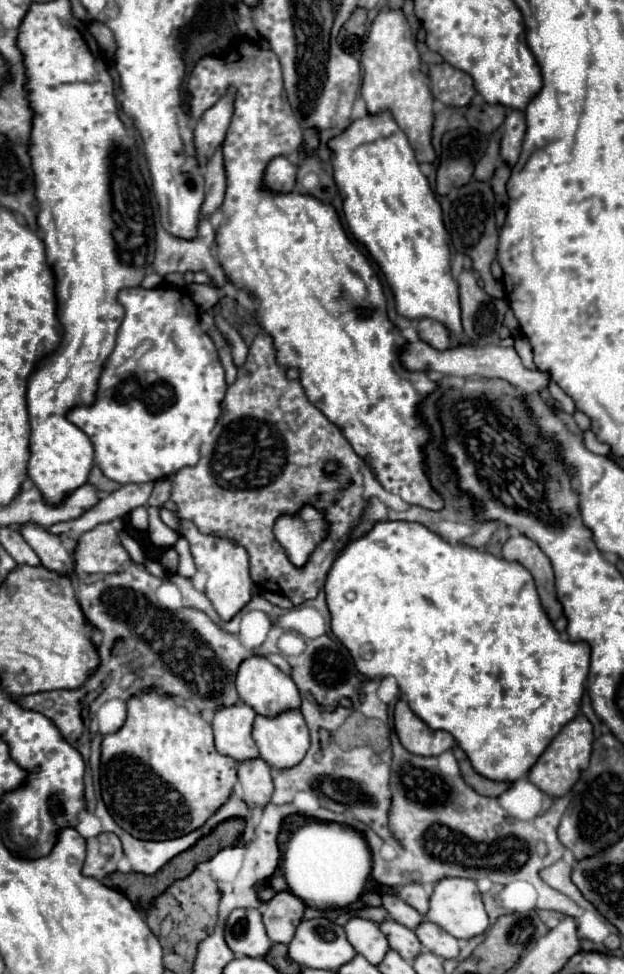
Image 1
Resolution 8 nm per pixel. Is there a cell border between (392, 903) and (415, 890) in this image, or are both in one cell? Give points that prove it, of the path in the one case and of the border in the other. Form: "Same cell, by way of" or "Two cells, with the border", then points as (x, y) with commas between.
Two cells, with the border (397, 893), (405, 903), (411, 905), (421, 915), (426, 916)

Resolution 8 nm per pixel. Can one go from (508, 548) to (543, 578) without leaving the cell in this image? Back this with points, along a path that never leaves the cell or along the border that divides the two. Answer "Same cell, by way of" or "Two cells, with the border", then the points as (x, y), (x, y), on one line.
Same cell, by way of (525, 562)

